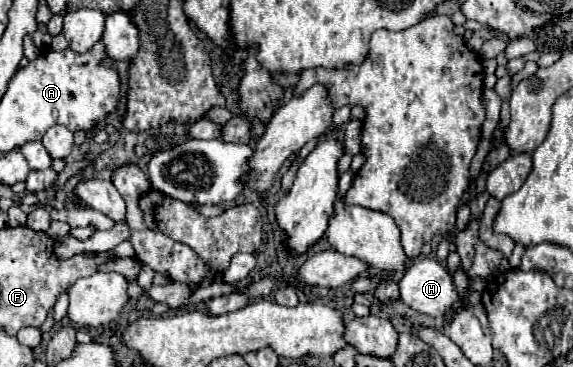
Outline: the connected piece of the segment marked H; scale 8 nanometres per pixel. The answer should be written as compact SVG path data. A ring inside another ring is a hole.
M434 258L414 262L398 282L400 300L420 314L442 318L458 302L448 270Z

